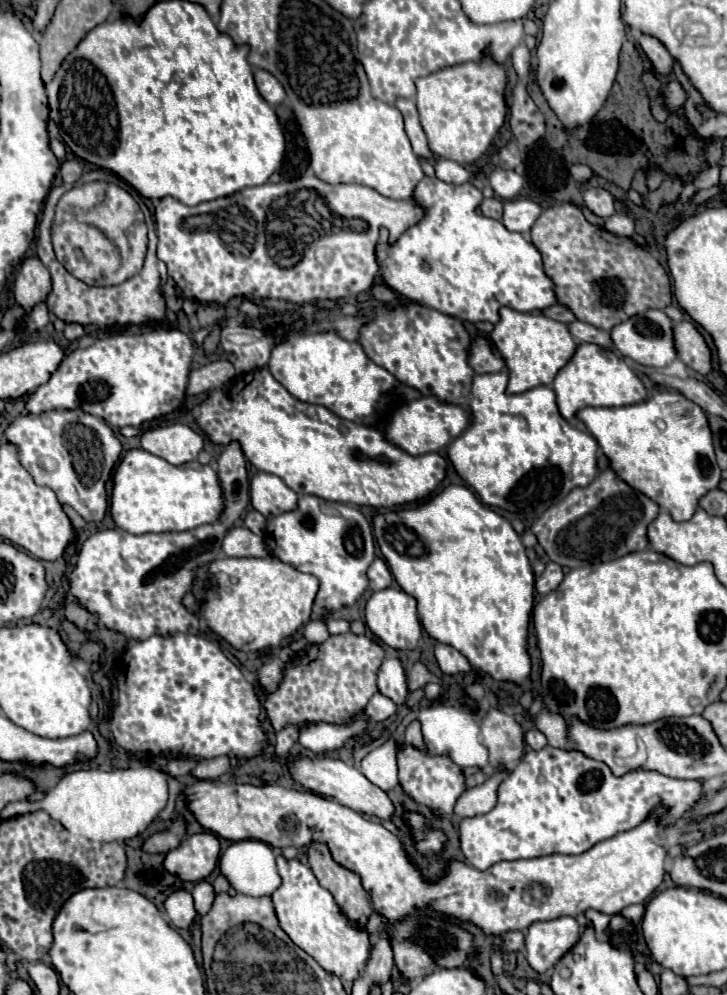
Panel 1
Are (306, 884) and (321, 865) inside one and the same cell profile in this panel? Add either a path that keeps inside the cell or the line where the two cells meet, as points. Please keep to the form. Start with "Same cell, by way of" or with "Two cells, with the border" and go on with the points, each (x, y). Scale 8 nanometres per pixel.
Two cells, with the border (310, 866), (318, 882), (334, 896), (334, 900), (340, 905), (344, 914), (348, 916), (350, 922), (365, 927)

